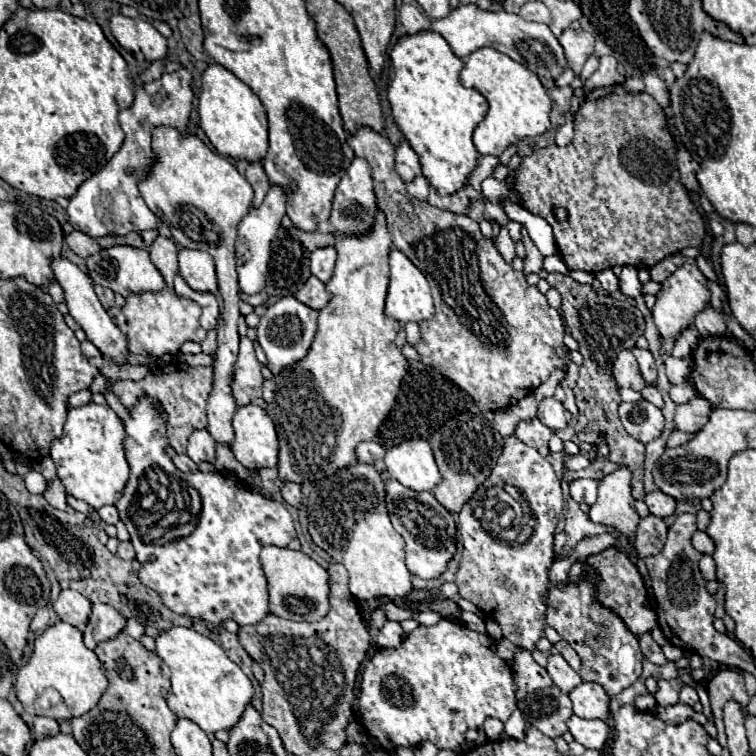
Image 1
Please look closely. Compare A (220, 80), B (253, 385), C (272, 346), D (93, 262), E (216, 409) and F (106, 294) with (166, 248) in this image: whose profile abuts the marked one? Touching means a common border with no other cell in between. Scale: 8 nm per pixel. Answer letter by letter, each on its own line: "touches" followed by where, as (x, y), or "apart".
A: apart
B: apart
C: apart
D: touches (156, 267)
E: touches (175, 242)
F: apart

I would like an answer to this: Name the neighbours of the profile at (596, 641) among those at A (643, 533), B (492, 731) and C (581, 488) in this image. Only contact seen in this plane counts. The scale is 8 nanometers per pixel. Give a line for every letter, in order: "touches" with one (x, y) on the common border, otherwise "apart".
A: apart
B: apart
C: apart

